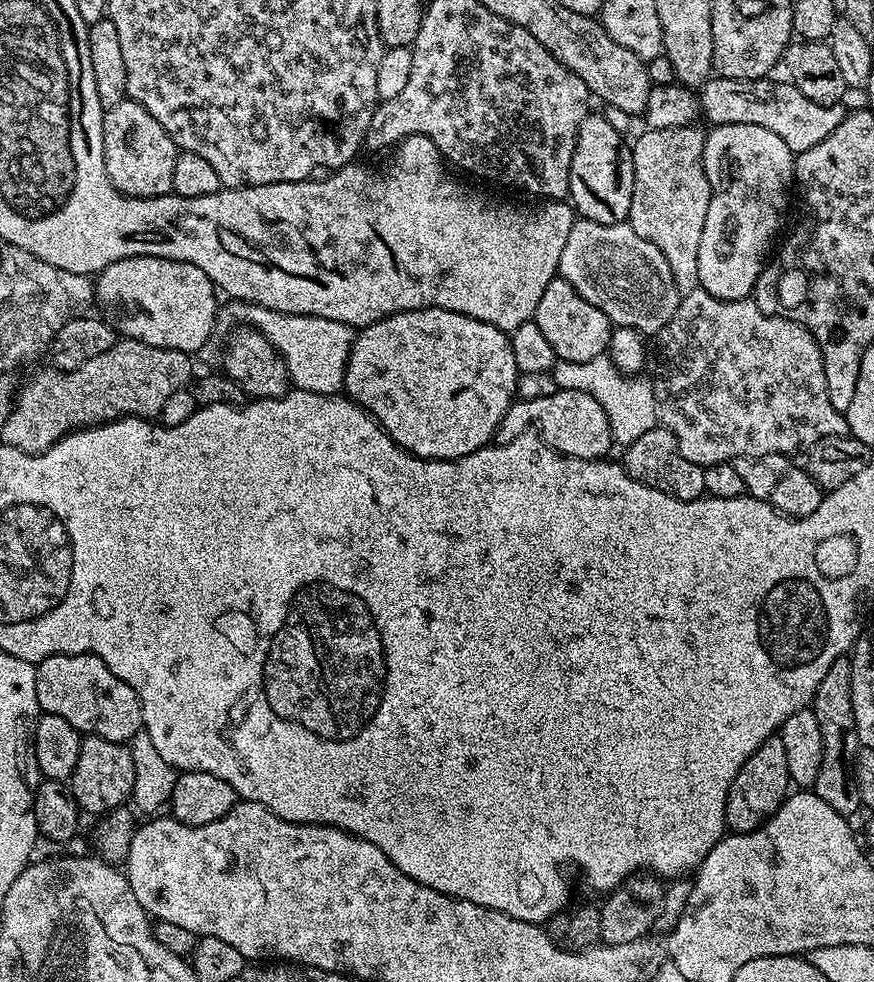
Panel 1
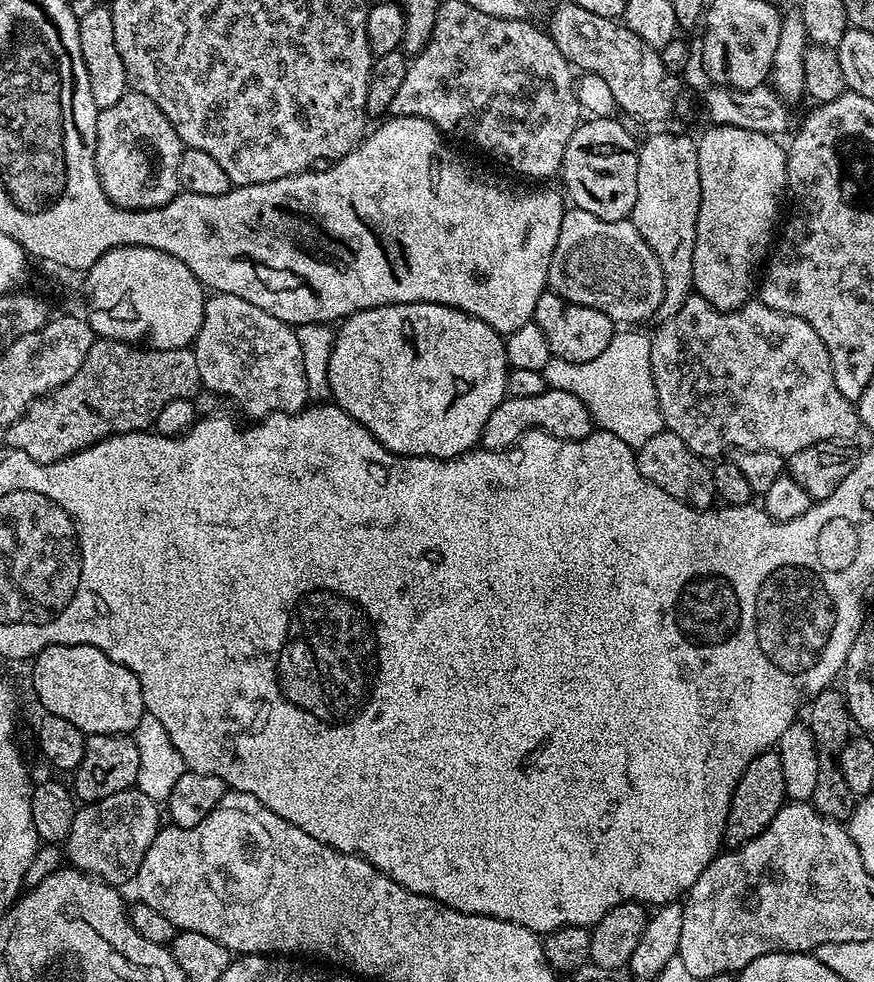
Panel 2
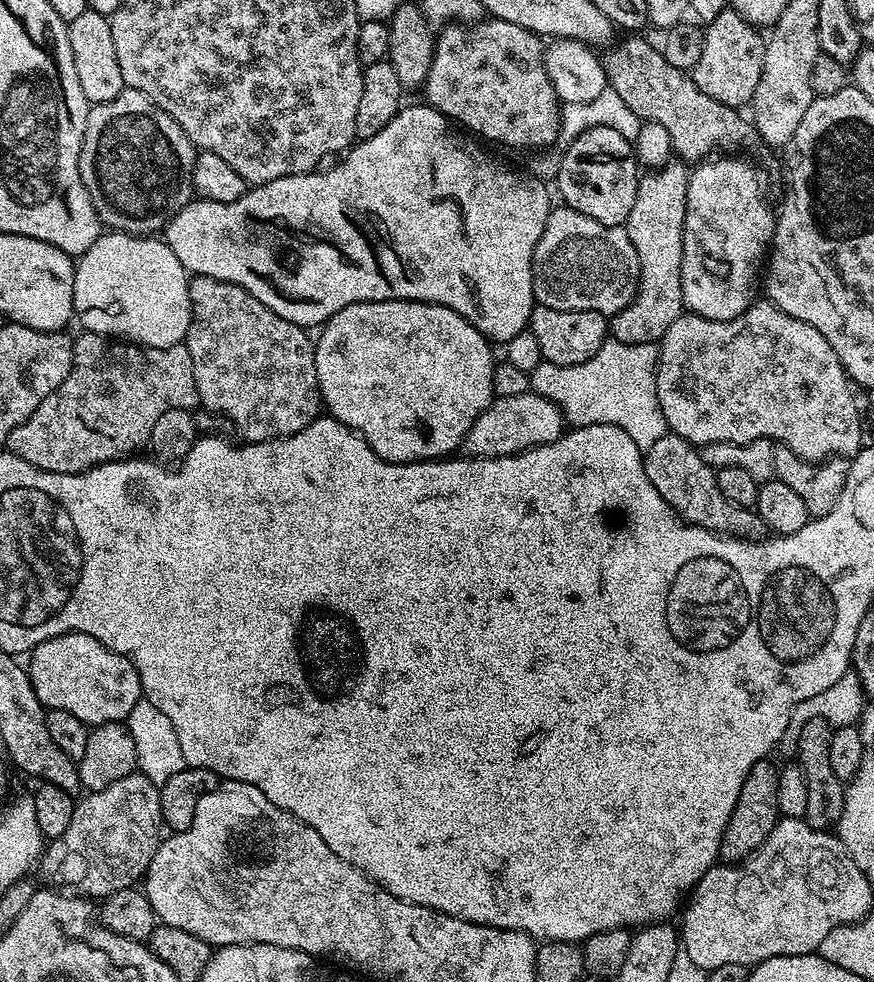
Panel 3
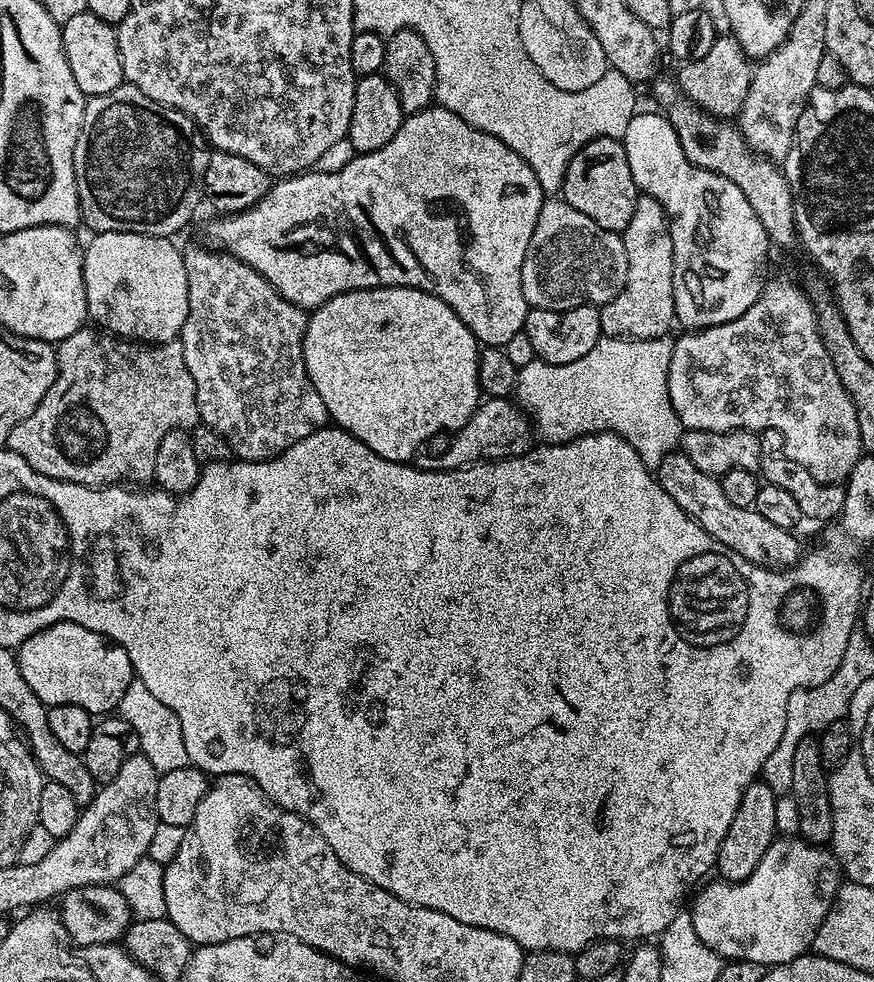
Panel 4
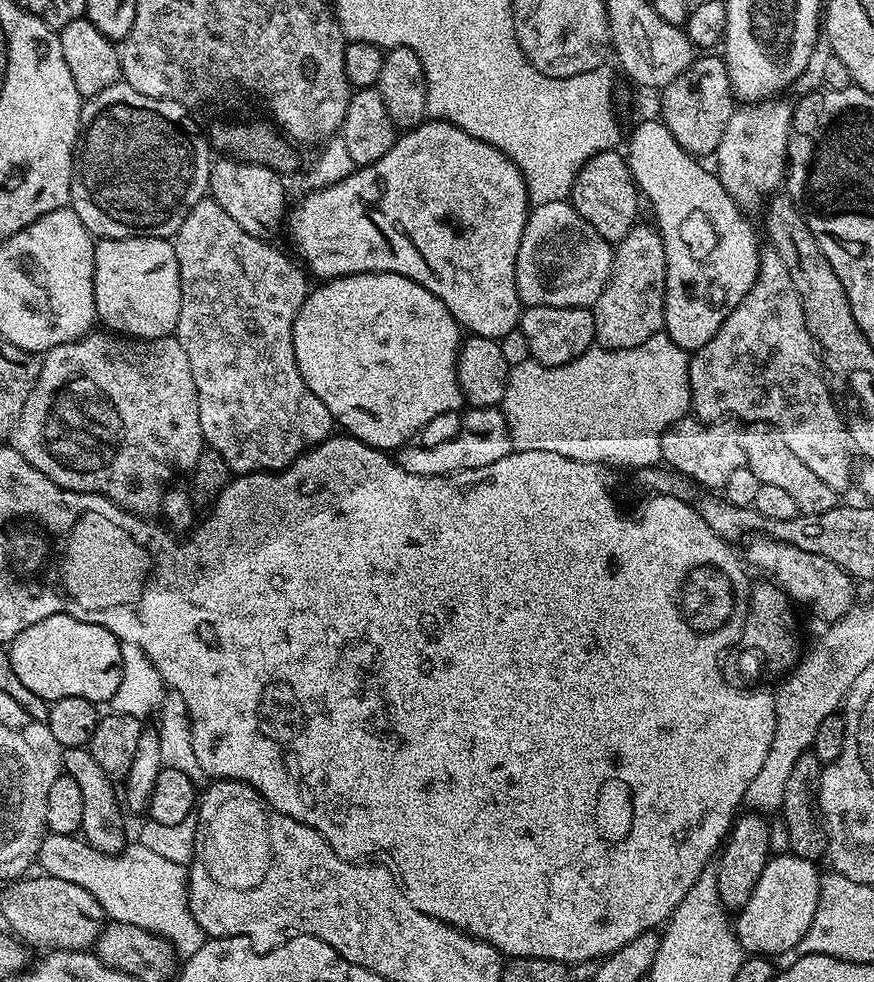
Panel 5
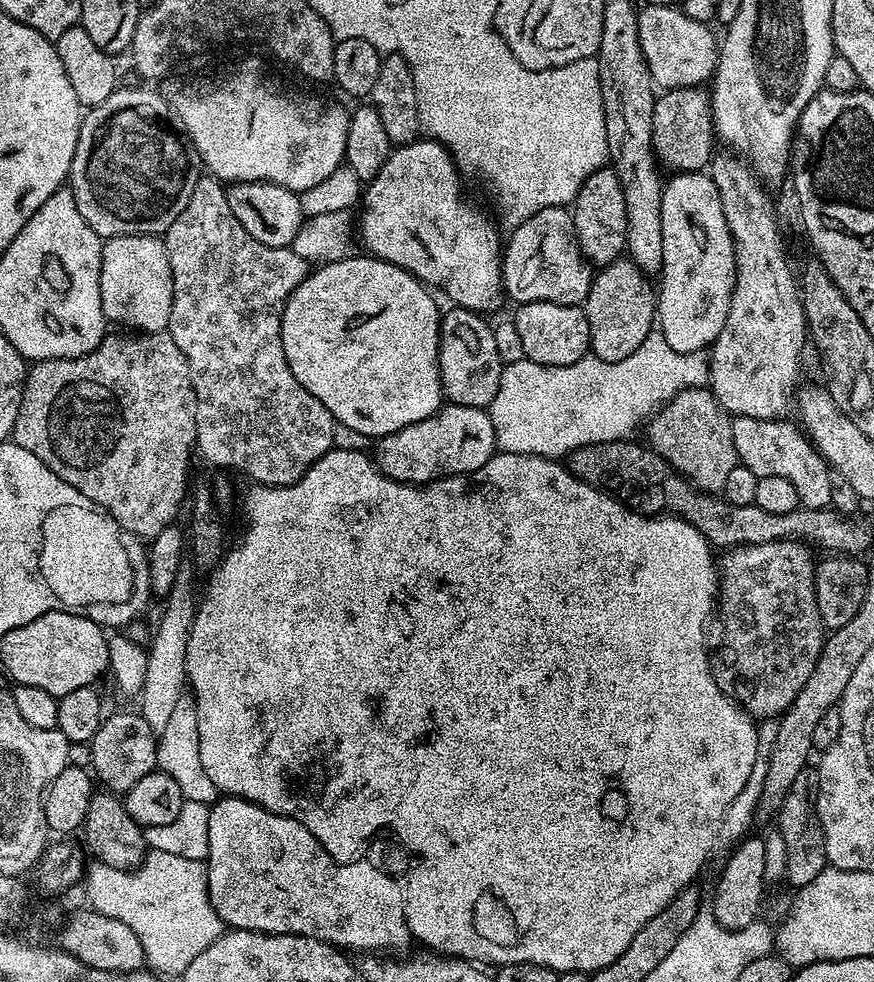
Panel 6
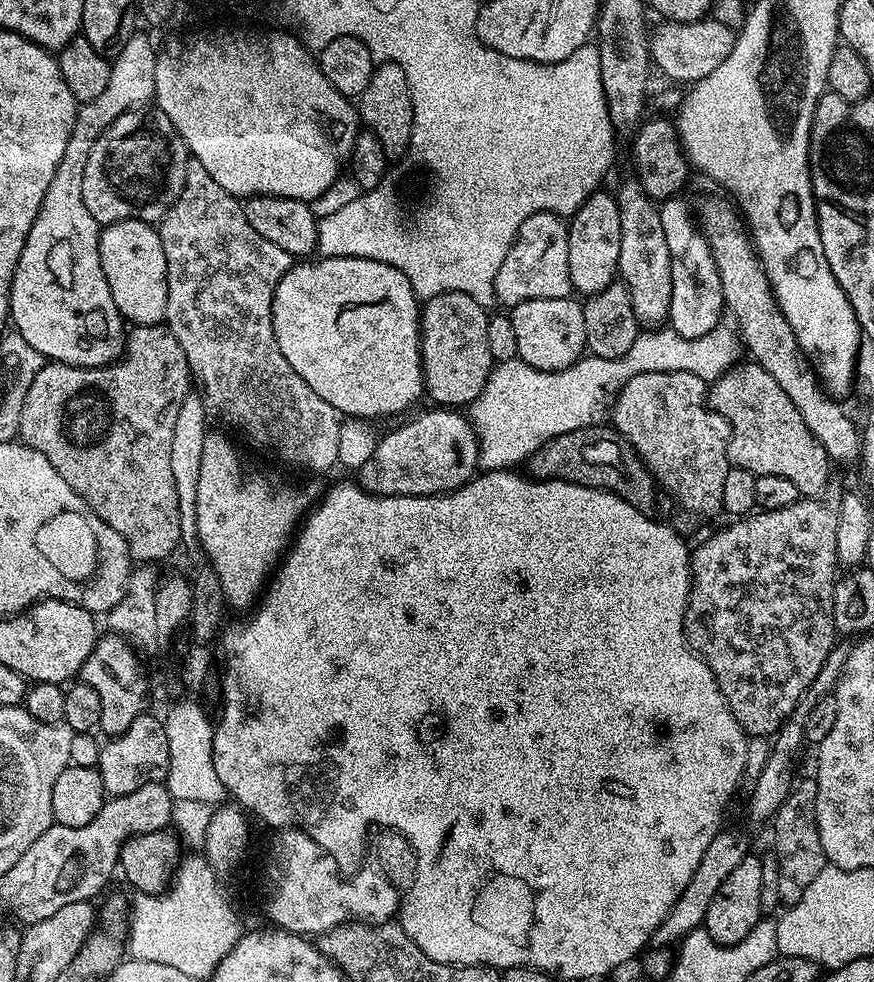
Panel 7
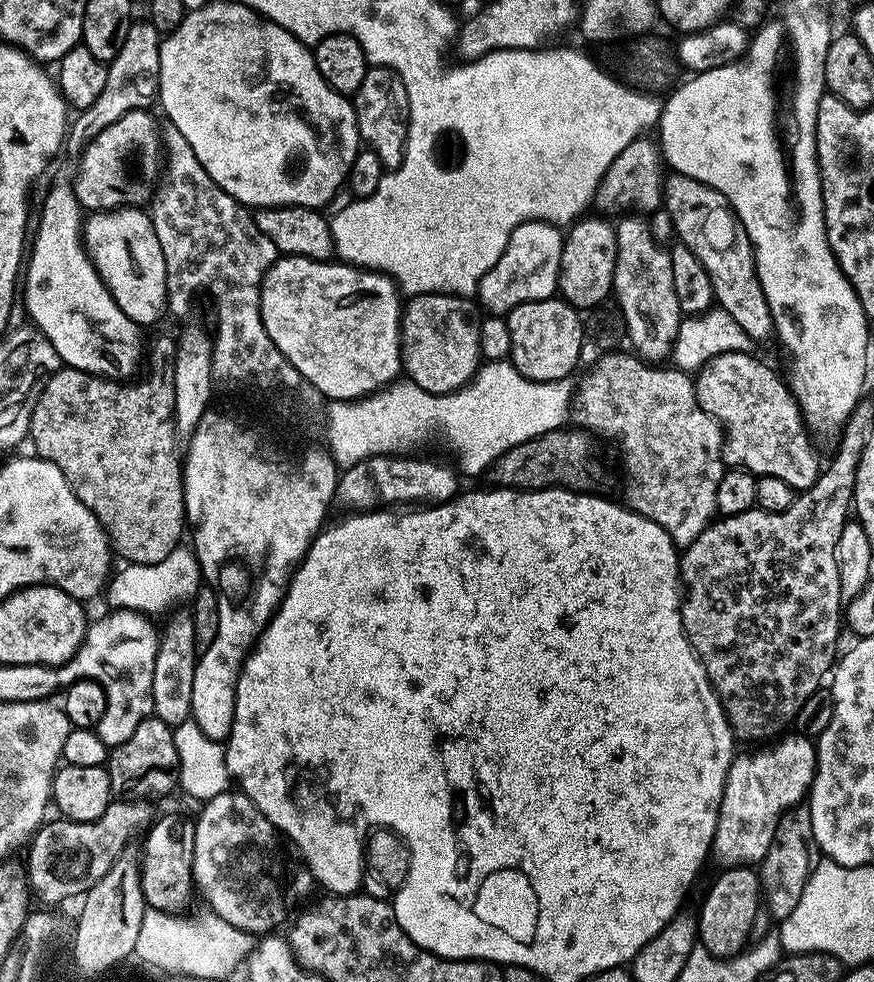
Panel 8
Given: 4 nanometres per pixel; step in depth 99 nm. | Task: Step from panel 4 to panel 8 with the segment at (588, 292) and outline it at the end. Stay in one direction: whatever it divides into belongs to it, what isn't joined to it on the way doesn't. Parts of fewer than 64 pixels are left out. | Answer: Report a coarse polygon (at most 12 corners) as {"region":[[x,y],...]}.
{"region":[[527,220],[480,280],[479,307],[504,316],[553,299],[565,233]]}

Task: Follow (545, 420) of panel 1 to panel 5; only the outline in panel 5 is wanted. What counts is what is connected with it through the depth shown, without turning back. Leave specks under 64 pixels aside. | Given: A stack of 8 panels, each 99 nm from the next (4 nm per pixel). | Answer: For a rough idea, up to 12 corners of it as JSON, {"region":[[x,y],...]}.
{"region":[[469,407],[449,440],[409,442],[410,474],[449,476],[506,458],[513,447],[499,407]]}

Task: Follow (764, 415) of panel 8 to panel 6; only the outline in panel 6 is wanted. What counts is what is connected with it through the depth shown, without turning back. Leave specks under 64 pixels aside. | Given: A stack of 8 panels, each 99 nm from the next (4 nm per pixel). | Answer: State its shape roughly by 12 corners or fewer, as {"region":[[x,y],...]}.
{"region":[[732,420],[736,459],[786,478],[801,505],[832,503],[833,473],[795,423]]}

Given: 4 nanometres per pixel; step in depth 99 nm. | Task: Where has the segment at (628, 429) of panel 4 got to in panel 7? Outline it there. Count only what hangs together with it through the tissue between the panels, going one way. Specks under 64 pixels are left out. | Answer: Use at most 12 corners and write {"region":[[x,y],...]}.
{"region":[[731,327],[644,330],[620,360],[496,364],[466,415],[484,470],[605,419],[643,372],[717,380]]}

